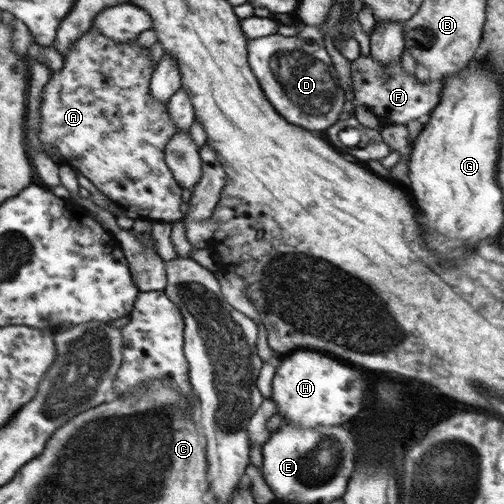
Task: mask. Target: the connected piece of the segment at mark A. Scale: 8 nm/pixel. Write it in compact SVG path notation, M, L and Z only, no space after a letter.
M90 27L64 56L62 69L51 71L42 93L37 135L41 143L58 148L64 163L86 176L122 210L135 209L147 220L172 222L184 218L180 206L188 199L188 193L176 182L165 161L165 146L175 135L176 127L167 104L154 100L151 95L149 86L156 66L151 65L149 52L150 48L137 44L137 38L130 42L114 42Z

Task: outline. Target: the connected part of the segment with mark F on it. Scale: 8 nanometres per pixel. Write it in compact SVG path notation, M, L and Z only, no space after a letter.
M360 56L351 62L352 84L354 84L353 104L364 105L367 110L390 125L406 126L408 122L418 122L422 116L429 115L441 99L445 87L442 80L429 83L418 83L415 77L406 75L402 69L401 60L393 66L383 66L373 56Z

